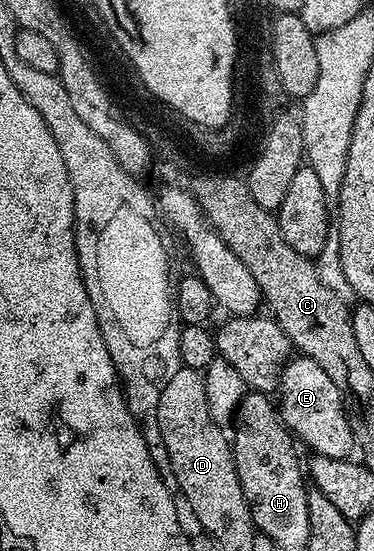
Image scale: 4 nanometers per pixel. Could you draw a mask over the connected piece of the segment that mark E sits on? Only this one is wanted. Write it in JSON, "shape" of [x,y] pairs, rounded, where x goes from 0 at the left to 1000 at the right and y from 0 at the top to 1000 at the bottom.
{"shape":[[[799,642],[767,655],[746,686],[741,746],[767,782],[807,811],[813,806],[834,813],[829,819],[840,826],[893,835],[922,835],[941,826],[939,811],[947,815],[955,800],[939,784],[941,757],[928,757],[917,731],[917,710],[890,701],[890,686],[880,686],[837,650]]]}

